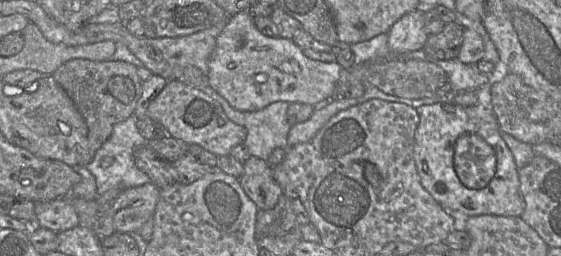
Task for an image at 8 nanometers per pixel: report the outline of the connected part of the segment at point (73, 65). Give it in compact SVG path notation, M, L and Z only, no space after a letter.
M83 58L63 63L53 72L52 77L72 99L88 126L87 141L80 150L80 165L86 166L110 137L113 126L134 115L136 104L142 94L143 81L137 74L137 67L129 62L93 61Z

